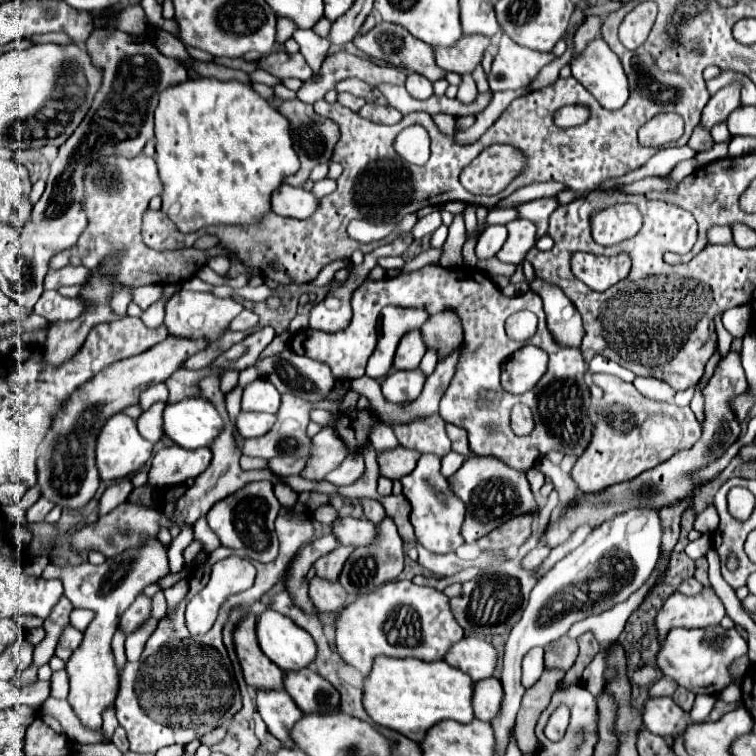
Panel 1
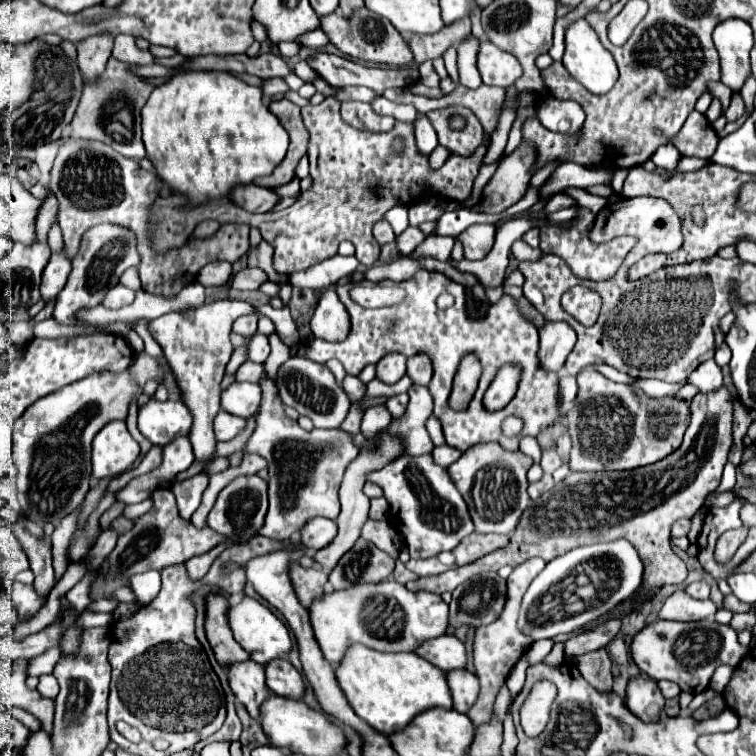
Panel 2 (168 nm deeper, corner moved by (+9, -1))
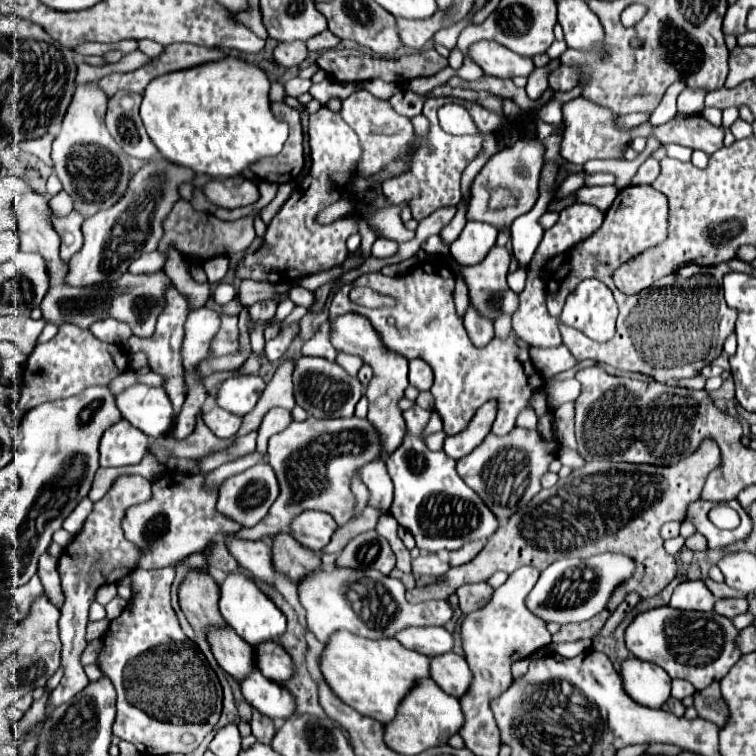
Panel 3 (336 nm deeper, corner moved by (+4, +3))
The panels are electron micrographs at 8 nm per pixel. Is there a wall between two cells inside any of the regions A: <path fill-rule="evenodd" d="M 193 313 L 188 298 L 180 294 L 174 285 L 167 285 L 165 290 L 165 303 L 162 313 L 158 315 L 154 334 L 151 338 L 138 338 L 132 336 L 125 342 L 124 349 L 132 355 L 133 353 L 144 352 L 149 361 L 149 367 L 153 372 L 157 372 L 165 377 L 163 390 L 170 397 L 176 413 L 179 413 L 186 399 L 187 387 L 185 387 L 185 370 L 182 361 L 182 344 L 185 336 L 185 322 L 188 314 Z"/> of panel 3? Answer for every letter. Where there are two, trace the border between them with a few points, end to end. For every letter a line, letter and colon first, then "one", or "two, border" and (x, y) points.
A: one

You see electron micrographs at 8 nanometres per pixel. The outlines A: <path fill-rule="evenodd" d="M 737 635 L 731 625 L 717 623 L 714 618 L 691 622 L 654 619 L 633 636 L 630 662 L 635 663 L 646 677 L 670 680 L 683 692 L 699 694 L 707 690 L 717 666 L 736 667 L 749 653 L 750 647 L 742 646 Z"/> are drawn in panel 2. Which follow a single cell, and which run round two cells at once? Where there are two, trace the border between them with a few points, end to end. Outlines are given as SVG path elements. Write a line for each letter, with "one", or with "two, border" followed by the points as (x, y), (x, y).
A: one

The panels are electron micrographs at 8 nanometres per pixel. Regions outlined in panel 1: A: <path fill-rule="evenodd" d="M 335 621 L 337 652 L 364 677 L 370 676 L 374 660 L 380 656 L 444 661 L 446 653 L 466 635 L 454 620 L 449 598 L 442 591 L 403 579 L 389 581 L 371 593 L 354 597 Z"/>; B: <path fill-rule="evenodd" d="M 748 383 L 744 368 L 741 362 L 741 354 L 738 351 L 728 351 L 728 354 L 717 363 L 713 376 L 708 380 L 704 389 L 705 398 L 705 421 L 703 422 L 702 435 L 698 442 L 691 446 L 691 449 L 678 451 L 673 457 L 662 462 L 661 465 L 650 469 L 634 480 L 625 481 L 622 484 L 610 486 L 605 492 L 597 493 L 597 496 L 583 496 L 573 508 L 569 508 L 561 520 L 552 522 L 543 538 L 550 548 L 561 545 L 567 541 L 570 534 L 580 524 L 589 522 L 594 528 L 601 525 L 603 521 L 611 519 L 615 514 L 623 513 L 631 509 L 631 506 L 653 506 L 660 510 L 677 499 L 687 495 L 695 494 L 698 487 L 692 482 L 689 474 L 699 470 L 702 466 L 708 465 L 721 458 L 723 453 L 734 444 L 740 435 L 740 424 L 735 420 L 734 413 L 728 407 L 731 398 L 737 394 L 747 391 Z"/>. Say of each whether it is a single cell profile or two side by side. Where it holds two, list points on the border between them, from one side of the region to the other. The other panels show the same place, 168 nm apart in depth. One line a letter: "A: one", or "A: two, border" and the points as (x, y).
A: one
B: one

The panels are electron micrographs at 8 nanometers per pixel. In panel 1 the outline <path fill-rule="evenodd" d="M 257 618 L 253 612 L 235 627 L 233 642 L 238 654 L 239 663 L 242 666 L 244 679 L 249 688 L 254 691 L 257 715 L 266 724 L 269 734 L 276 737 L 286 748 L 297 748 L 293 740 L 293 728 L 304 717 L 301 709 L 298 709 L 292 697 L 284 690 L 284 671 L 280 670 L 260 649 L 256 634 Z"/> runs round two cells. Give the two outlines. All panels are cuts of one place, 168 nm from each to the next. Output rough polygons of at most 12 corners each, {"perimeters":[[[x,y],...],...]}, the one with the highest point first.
{"perimeters":[[[253,612],[233,642],[254,691],[284,690],[284,671],[260,649]],[[286,690],[254,693],[269,734],[297,748],[293,728],[304,717]]]}

